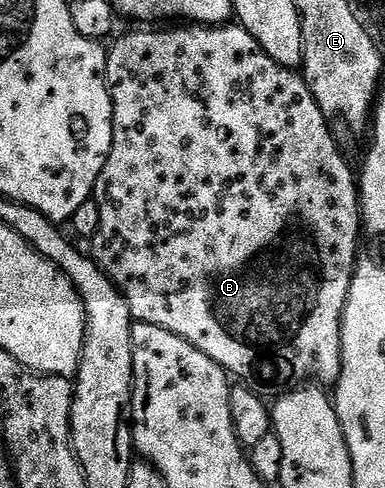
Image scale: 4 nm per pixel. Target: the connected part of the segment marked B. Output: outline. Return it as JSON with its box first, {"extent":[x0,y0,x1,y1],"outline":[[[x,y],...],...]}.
{"extent":[91,23,363,391],"outline":[[[189,23],[181,27],[185,29],[165,28],[169,27],[134,28],[137,29],[134,33],[125,33],[113,46],[110,44],[105,55],[105,86],[109,89],[111,103],[113,104],[113,142],[111,143],[111,151],[107,155],[107,163],[95,183],[91,198],[99,207],[99,231],[91,238],[91,245],[93,245],[91,256],[97,262],[97,266],[110,277],[117,290],[123,295],[134,322],[151,327],[163,327],[163,331],[171,331],[175,335],[179,335],[179,339],[183,339],[187,343],[191,343],[191,347],[203,351],[203,355],[207,355],[207,359],[215,359],[215,363],[219,363],[219,367],[224,369],[226,374],[232,375],[234,378],[236,378],[235,376],[246,377],[249,381],[262,381],[263,384],[270,385],[273,389],[281,389],[277,391],[292,391],[298,387],[308,386],[310,383],[316,383],[321,387],[336,386],[341,374],[341,320],[351,287],[353,270],[357,268],[359,260],[357,235],[361,235],[363,231],[359,181],[355,176],[354,166],[352,169],[345,162],[345,157],[341,154],[341,149],[337,146],[332,131],[329,130],[330,118],[326,117],[319,107],[319,103],[315,103],[315,95],[311,95],[304,76],[297,69],[288,69],[279,63],[275,63],[275,59],[271,59],[271,55],[267,55],[267,51],[263,51],[263,47],[259,47],[255,35],[248,33],[239,23],[226,23],[224,25]]]}

